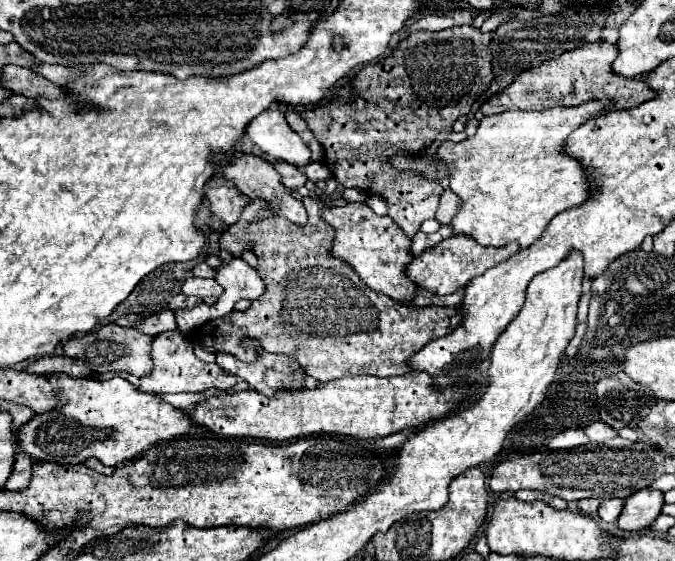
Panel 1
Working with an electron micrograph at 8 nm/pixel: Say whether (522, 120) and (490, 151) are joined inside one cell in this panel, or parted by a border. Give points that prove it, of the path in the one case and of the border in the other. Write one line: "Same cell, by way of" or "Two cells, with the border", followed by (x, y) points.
Same cell, by way of (512, 143)

